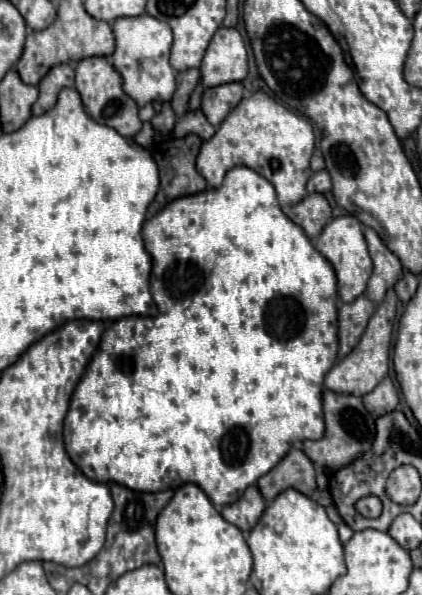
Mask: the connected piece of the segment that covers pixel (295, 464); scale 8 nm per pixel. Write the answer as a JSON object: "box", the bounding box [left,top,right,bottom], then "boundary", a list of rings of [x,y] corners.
{"box":[257,449,317,503],"boundary":[[[291,449],[277,467],[257,481],[257,485],[267,503],[271,503],[287,487],[293,487],[303,495],[313,495],[317,489],[315,467],[301,449]]]}

